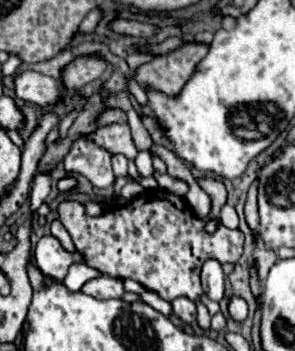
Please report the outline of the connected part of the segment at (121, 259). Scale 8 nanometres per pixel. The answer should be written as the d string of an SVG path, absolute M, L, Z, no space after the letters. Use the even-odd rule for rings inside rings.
M146 189L120 211L106 209L98 217L88 215L86 207L78 201L62 201L58 205L58 217L76 249L84 253L86 265L108 277L134 279L166 301L174 301L176 297L192 299L198 305L198 325L204 331L210 329L210 313L206 305L198 301L202 295L200 267L208 259L236 263L244 251L244 233L240 229L228 229L220 223L220 227L208 235L208 231L204 231L204 219L208 219L208 215L196 217L184 197L162 189Z

